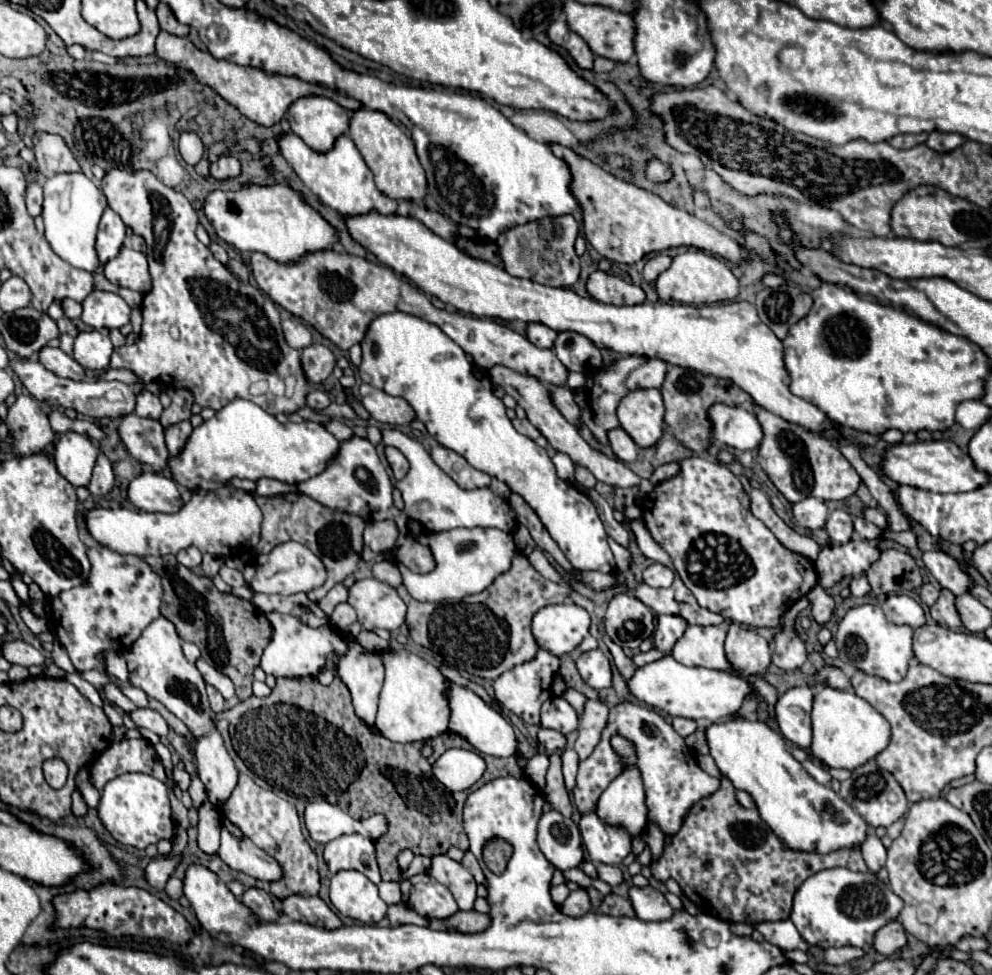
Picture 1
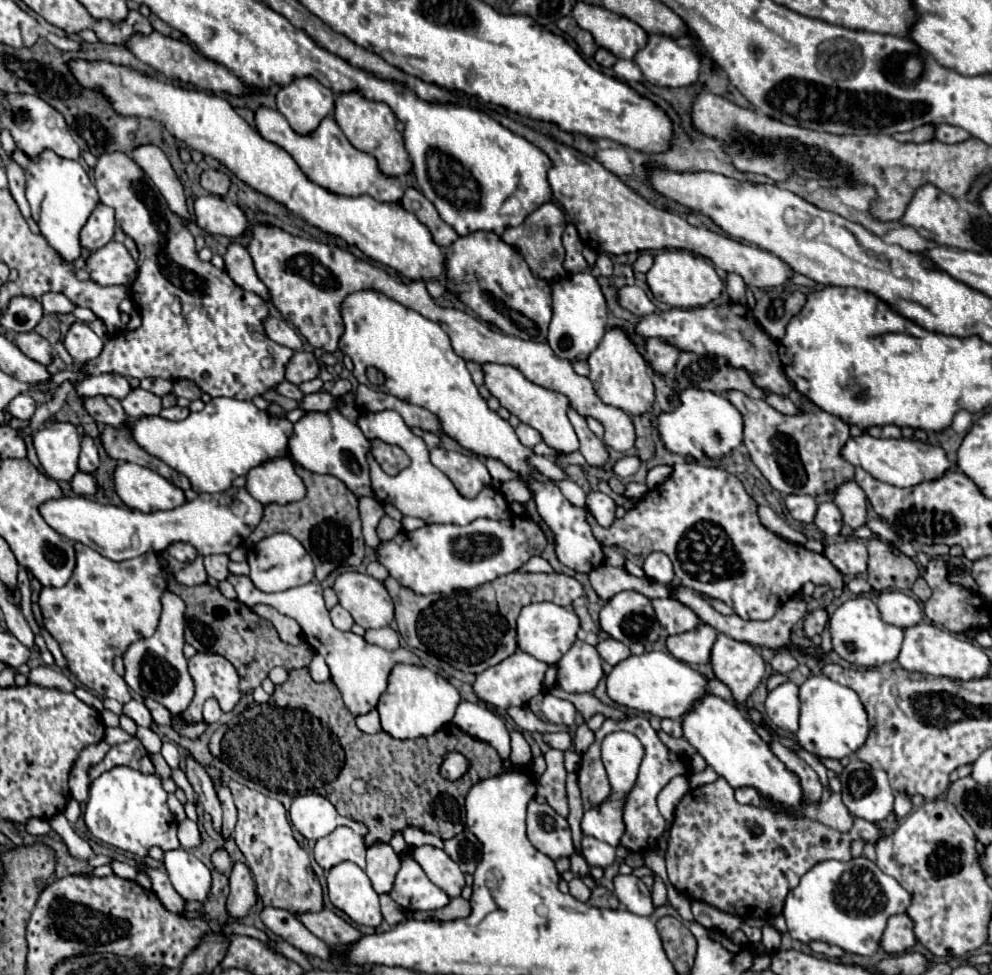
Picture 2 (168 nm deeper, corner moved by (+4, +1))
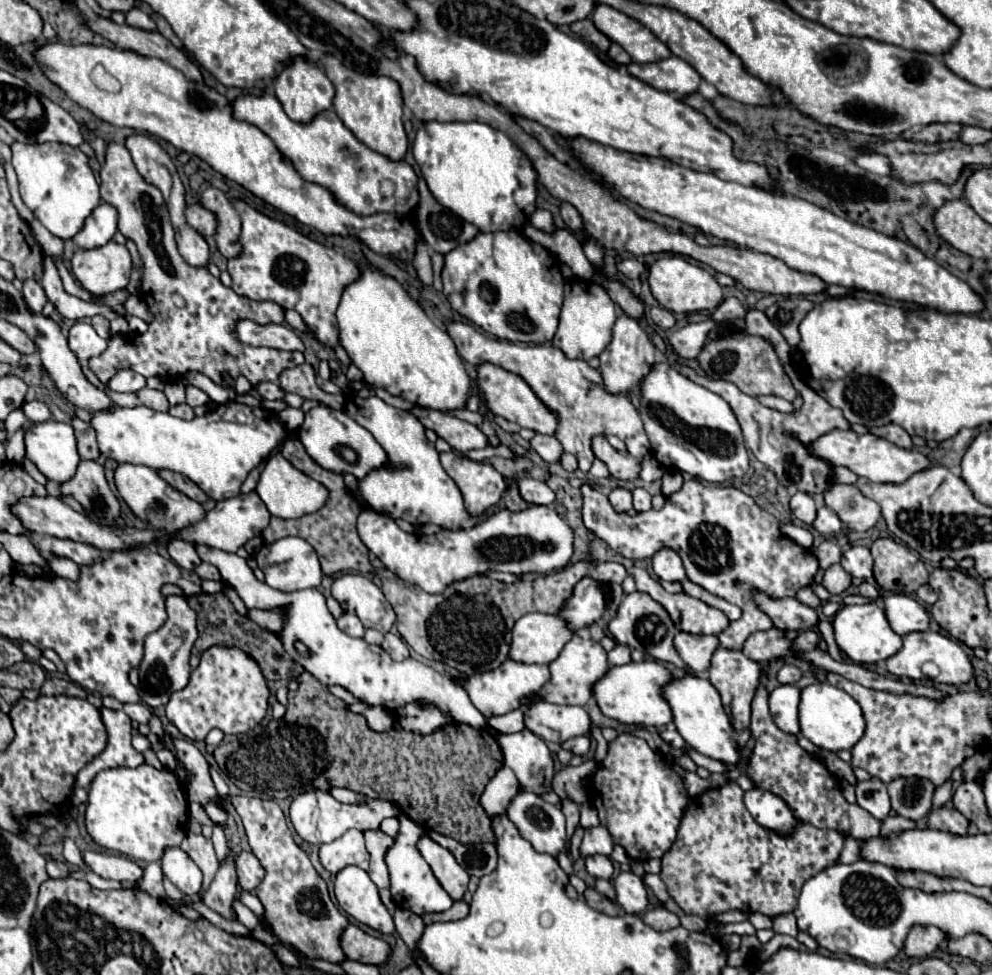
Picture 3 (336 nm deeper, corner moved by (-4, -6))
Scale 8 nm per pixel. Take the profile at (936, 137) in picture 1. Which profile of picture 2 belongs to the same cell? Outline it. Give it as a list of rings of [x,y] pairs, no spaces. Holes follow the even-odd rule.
[[[939,124],[935,128],[935,138],[943,144],[959,144],[963,140],[969,138],[969,134],[963,130],[963,128],[957,128],[957,126],[949,126],[949,124]]]

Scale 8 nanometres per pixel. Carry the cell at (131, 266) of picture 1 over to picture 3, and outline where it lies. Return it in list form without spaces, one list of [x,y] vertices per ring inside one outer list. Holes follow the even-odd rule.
[[[109,241],[95,249],[77,249],[71,257],[71,273],[83,289],[95,295],[107,295],[129,283],[131,255],[125,245]]]

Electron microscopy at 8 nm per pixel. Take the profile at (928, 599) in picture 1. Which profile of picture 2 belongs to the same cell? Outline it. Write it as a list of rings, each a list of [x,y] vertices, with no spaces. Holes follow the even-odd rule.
[[[919,578],[919,580],[915,582],[915,586],[913,586],[913,594],[915,594],[921,602],[927,602],[929,596],[931,596],[931,588],[927,586],[927,582],[925,582],[923,578]]]

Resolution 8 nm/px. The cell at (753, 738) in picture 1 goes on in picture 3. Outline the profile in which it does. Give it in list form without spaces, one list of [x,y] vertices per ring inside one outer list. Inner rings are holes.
[[[683,673],[679,677],[673,677],[669,683],[663,685],[663,697],[671,707],[673,723],[679,731],[679,735],[687,741],[689,747],[697,749],[699,753],[725,761],[725,763],[739,763],[741,755],[733,747],[735,743],[735,731],[731,727],[729,717],[723,711],[721,697],[717,689],[711,685],[709,679],[697,677],[693,673]]]

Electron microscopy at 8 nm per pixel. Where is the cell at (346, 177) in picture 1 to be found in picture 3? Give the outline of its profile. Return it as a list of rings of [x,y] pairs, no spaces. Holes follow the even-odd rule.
[[[267,91],[263,95],[237,97],[233,101],[233,117],[259,127],[305,181],[329,189],[341,207],[357,215],[375,215],[381,211],[411,213],[417,207],[419,191],[413,167],[403,159],[393,161],[369,149],[365,143],[359,143],[333,109],[317,113],[309,123],[297,123],[287,117],[279,99]],[[383,181],[395,183],[395,193],[391,197],[381,195]]]

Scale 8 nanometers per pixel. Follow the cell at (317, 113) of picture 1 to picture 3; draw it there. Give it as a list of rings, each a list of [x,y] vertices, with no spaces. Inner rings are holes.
[[[293,57],[283,67],[283,71],[273,79],[273,91],[275,91],[275,97],[279,99],[279,103],[283,105],[285,113],[293,121],[299,121],[299,123],[307,123],[309,119],[313,119],[313,115],[317,115],[317,111],[329,109],[333,103],[333,97],[335,97],[333,83],[325,75],[325,71],[305,57]]]

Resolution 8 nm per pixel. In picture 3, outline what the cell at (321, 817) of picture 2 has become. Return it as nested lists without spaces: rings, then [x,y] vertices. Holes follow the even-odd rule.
[[[311,789],[297,795],[289,807],[289,819],[293,823],[293,829],[299,833],[301,839],[313,845],[321,845],[321,831],[323,831],[323,843],[331,843],[333,839],[341,837],[347,829],[353,829],[353,827],[359,831],[379,829],[379,823],[385,817],[397,817],[399,813],[401,809],[391,801],[365,799],[365,803],[359,803],[359,805],[345,805],[335,801],[327,791],[321,791],[321,789]]]

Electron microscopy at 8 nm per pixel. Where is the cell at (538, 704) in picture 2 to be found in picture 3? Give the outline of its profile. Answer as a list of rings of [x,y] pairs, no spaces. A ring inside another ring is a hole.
[[[539,701],[525,711],[525,727],[545,741],[565,743],[571,737],[589,735],[591,721],[583,707],[559,707]]]

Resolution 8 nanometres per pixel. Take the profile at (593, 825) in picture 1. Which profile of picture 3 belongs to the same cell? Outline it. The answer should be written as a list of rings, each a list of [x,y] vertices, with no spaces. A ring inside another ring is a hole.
[[[591,855],[591,857],[585,857],[585,867],[587,867],[587,873],[593,875],[593,877],[611,879],[613,863],[609,861],[609,857],[603,857],[603,855]]]

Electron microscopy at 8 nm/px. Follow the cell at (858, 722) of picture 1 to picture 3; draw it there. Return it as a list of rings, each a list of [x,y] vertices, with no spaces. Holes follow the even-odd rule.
[[[823,681],[801,689],[799,727],[801,727],[801,735],[805,735],[811,743],[835,753],[841,749],[851,749],[861,739],[865,731],[865,719],[859,703],[851,695]]]

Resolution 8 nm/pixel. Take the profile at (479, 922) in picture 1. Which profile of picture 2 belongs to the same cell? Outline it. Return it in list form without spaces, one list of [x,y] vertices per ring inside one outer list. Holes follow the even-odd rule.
[[[453,898],[445,908],[433,912],[413,912],[415,920],[459,920],[471,914],[471,904],[465,898]]]

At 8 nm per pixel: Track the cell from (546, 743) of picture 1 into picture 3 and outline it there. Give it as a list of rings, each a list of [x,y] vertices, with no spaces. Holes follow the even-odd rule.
[[[573,737],[573,739],[565,741],[563,747],[569,749],[569,751],[573,751],[575,755],[587,755],[587,751],[591,747],[591,739],[589,737]]]

